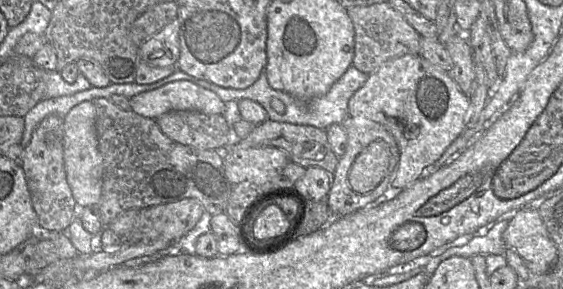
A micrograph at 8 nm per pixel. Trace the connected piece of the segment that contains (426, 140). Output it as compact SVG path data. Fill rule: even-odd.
M405 54L389 59L368 75L364 85L349 99L348 115L365 117L383 126L394 138L399 149L399 163L392 188L404 189L421 177L423 169L436 162L465 129L468 96L441 68L431 64L420 54Z

